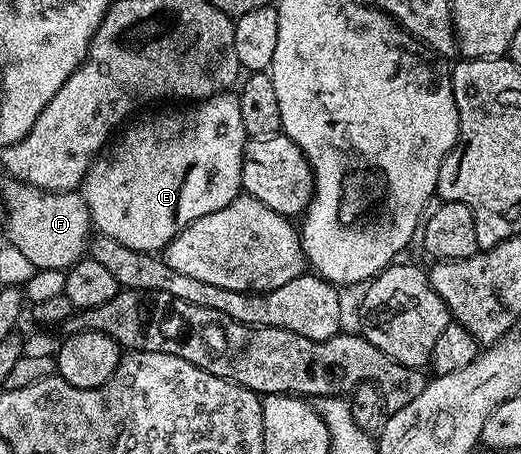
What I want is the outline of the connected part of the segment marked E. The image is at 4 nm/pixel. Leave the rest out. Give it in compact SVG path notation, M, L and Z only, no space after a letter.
M232 91L220 92L209 100L178 108L181 108L178 112L169 112L166 116L149 116L139 121L134 128L126 127L116 137L117 145L115 140L108 149L109 156L107 152L94 160L79 189L81 197L87 202L92 227L100 235L115 238L115 242L131 250L160 253L173 241L175 234L191 226L195 218L223 210L223 206L243 192L241 159L247 137L243 130L243 114L239 114L237 95Z

